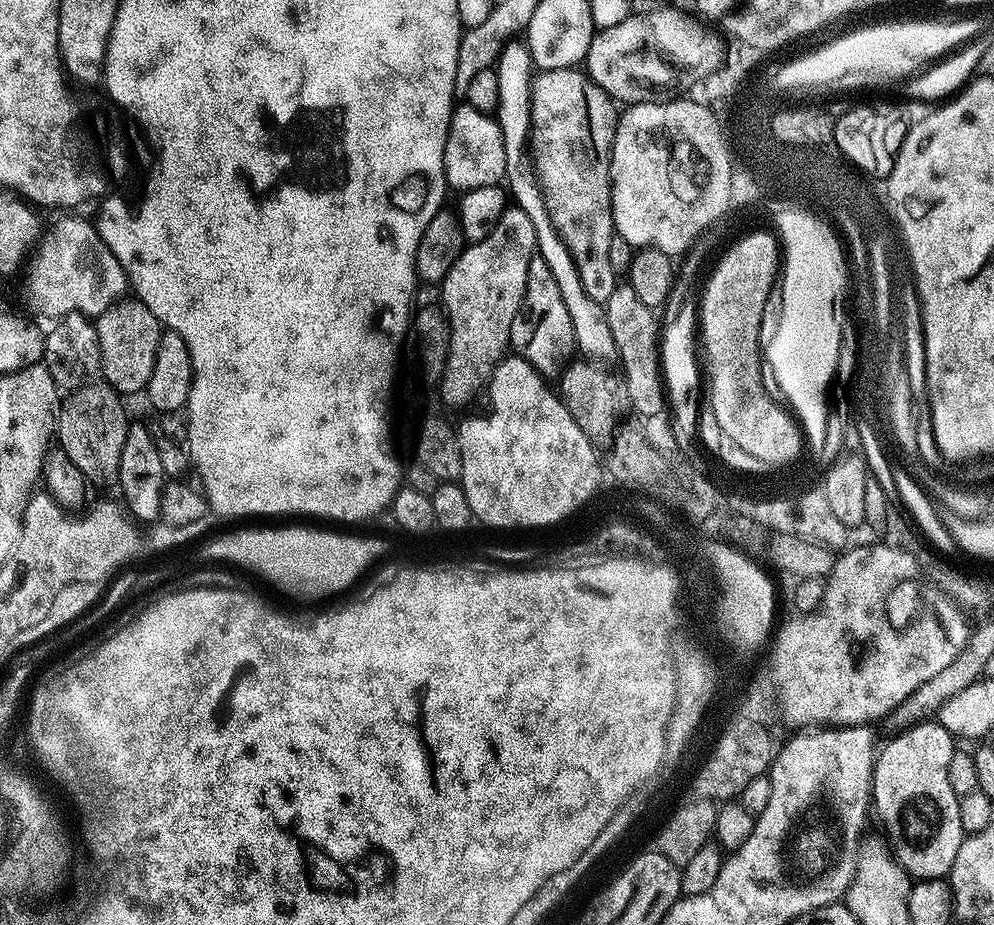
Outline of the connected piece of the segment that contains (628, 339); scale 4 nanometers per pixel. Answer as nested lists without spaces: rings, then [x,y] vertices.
[[[626,282],[617,283],[614,294],[603,304],[604,313],[610,322],[610,334],[614,334],[616,356],[619,367],[628,384],[627,399],[640,418],[645,418],[666,408],[665,385],[661,375],[660,351],[658,347],[658,316],[653,309],[647,308],[634,294]]]

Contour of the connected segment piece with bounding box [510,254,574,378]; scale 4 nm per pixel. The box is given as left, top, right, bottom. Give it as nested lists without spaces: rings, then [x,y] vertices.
[[[540,255],[532,257],[526,294],[518,314],[514,318],[514,326],[510,326],[511,347],[519,355],[528,360],[540,371],[541,376],[552,378],[561,371],[564,351],[574,341],[574,326],[570,322],[570,310],[566,310],[566,302],[562,302],[562,294],[558,290],[558,282],[550,274],[550,266]]]

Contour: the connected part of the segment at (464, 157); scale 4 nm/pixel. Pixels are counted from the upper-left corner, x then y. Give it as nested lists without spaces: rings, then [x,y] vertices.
[[[466,102],[459,103],[453,109],[447,130],[446,146],[443,148],[447,185],[456,187],[460,192],[497,185],[504,180],[505,164],[505,147],[502,143],[500,125],[491,115],[476,110]]]

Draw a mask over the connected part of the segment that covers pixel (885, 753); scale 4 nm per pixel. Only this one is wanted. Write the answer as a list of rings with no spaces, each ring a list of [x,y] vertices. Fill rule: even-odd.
[[[937,722],[913,724],[895,734],[885,748],[883,745],[877,751],[870,804],[884,827],[892,859],[909,877],[938,880],[952,871],[958,846],[966,835],[958,814],[960,797],[954,794],[946,775],[954,751],[954,737]]]

